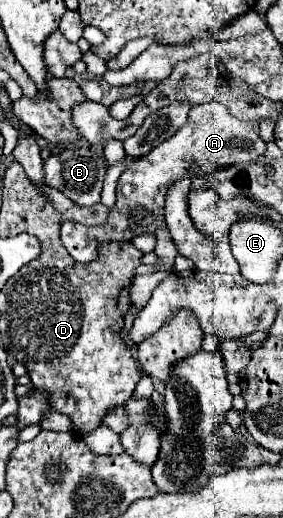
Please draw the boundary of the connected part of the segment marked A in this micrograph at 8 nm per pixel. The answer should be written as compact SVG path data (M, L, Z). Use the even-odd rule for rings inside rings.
M221 103L195 105L189 111L187 123L165 143L151 153L139 157L119 177L117 203L109 211L107 223L101 227L85 227L80 223L65 221L60 229L60 239L77 263L89 263L97 259L97 247L109 241L131 241L141 233L155 235L165 227L165 195L169 187L179 179L193 179L195 175L211 173L213 169L227 169L237 163L257 161L265 153L265 143L259 137L257 125L245 125L229 113Z

